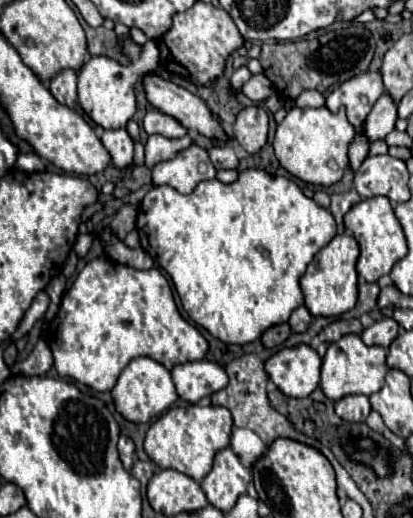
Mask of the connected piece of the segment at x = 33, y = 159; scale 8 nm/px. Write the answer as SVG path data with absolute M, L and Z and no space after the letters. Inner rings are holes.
M29 152L29 154L19 154L17 168L33 172L33 170L45 170L45 164L43 164L43 160L35 152Z

